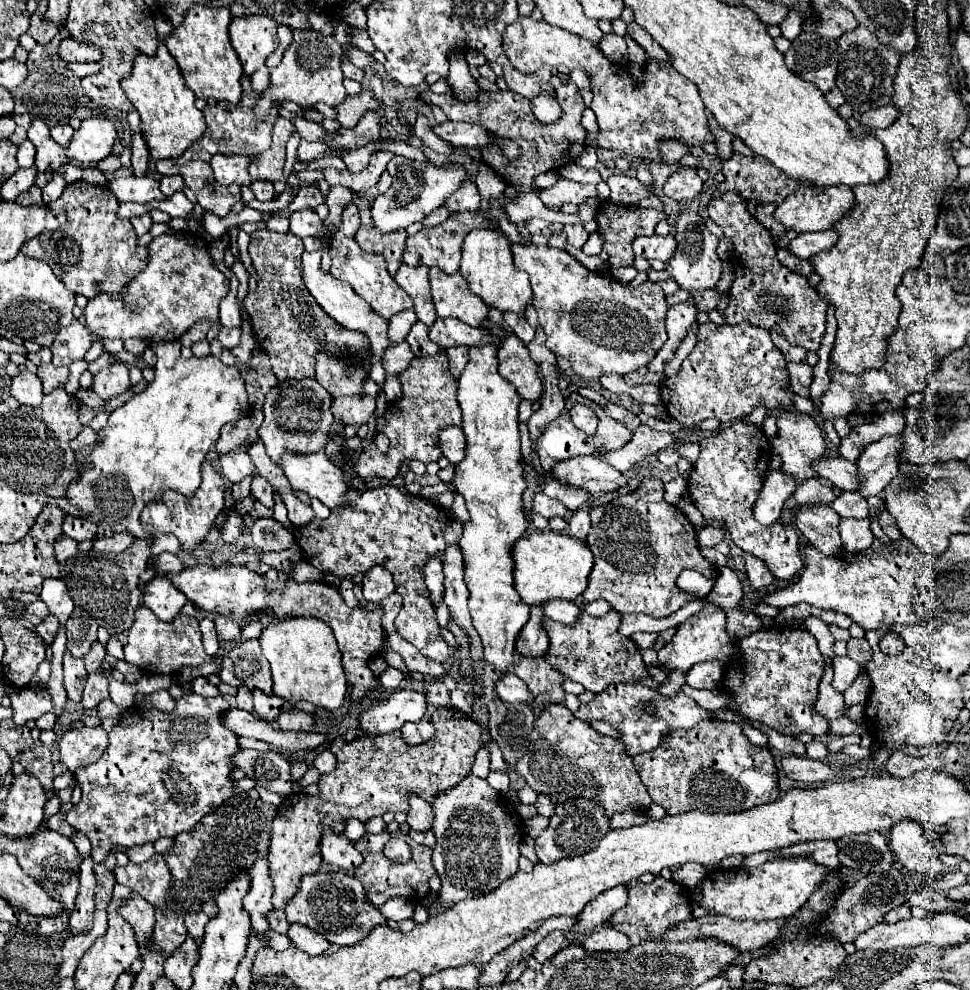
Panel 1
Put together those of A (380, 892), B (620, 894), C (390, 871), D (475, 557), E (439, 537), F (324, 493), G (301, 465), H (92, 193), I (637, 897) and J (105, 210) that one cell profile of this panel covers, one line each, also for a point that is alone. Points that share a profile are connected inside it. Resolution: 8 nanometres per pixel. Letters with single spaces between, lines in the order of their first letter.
A C
B
D
E
F G
H J
I

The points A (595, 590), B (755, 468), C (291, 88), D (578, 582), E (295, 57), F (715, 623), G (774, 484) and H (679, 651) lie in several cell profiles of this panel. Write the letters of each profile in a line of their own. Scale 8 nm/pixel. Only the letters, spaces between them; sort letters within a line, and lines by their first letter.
A
B
C E
D
F H
G

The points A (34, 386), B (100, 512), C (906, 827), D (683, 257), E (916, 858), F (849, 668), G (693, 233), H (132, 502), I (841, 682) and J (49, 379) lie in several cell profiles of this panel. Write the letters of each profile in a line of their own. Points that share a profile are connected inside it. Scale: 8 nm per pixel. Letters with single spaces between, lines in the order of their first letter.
A
B H
C E
D G
F I
J

